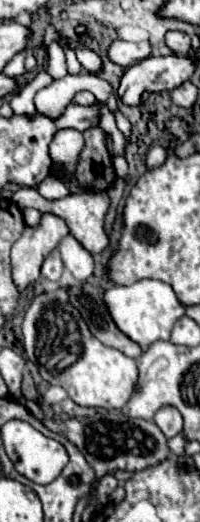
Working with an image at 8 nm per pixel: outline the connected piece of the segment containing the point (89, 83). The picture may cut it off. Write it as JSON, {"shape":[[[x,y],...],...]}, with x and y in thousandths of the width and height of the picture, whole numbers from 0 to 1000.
{"shape":[[[335,142],[325,149],[265,153],[235,169],[205,169],[175,180],[185,215],[235,226],[295,226],[325,215],[325,203],[355,199],[365,184],[395,172],[450,174],[515,199],[530,199],[560,178],[555,165],[465,142],[375,142],[375,146]]]}

